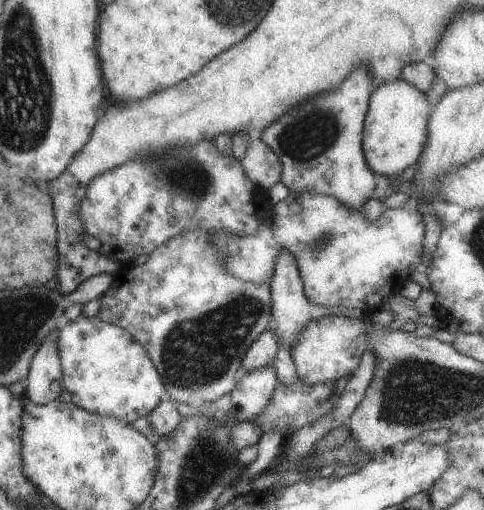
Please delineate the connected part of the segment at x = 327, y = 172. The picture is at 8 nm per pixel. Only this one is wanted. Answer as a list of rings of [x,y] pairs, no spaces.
[[[362,67],[334,91],[334,95],[322,95],[318,99],[310,99],[310,103],[302,103],[302,107],[294,107],[290,115],[284,115],[274,123],[274,127],[268,127],[258,137],[276,153],[283,165],[281,182],[289,189],[298,193],[310,192],[328,194],[335,197],[345,206],[352,210],[360,210],[368,200],[372,198],[375,189],[374,172],[367,165],[362,149],[362,128],[366,112],[368,111],[369,99],[372,94],[370,77]]]

